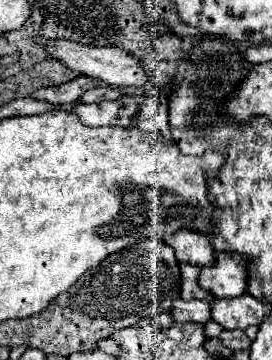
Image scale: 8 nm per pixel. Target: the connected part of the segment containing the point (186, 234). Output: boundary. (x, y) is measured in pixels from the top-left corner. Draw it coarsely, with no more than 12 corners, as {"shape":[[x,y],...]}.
{"shape":[[179,230],[167,242],[179,262],[215,264],[209,238]]}

